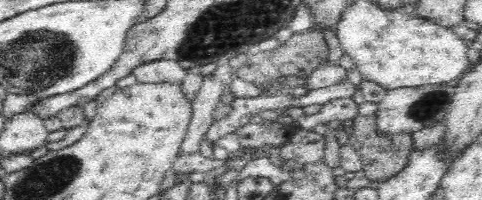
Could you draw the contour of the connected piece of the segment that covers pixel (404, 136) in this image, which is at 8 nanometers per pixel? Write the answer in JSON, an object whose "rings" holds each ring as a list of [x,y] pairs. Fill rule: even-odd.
{"rings":[[[364,114],[353,119],[347,145],[360,156],[362,170],[369,181],[382,183],[400,173],[405,165],[408,153],[415,147],[412,133],[386,133],[378,125],[378,115]]]}

